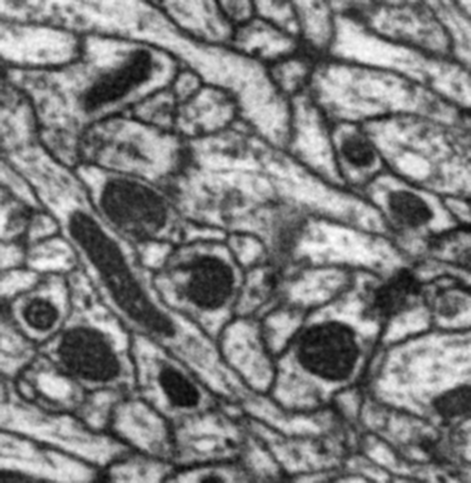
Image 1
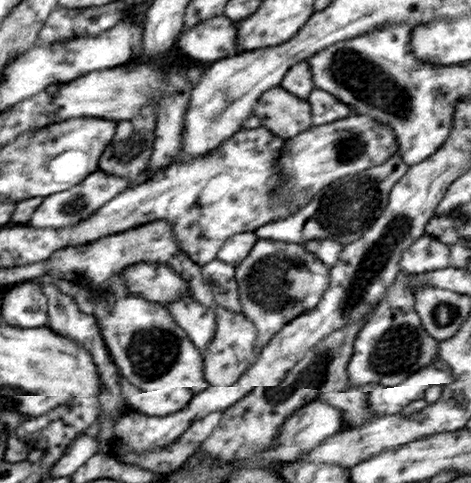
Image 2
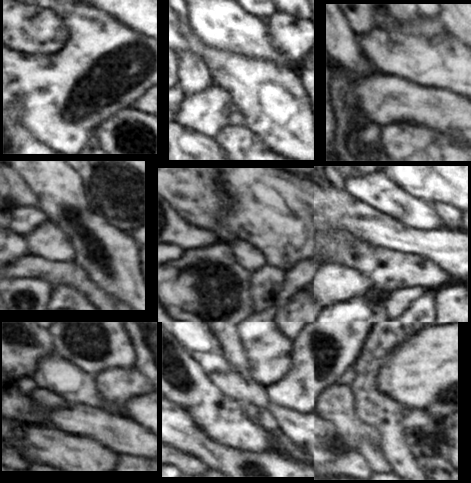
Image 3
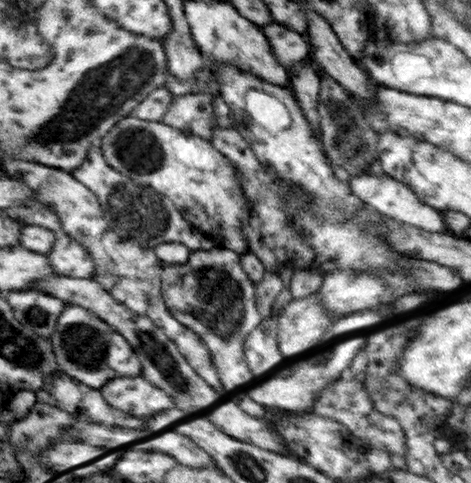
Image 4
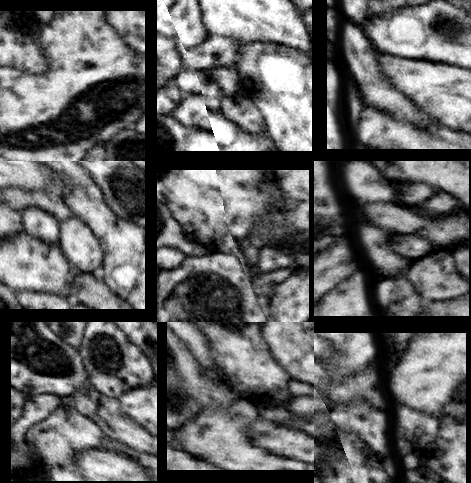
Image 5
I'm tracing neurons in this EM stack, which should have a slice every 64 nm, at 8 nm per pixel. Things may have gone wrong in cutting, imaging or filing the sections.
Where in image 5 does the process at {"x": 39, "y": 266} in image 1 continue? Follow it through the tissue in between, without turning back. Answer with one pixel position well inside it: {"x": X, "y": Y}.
{"x": 78, "y": 242}

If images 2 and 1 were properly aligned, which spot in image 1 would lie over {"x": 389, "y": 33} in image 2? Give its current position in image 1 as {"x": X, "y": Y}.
{"x": 93, "y": 34}

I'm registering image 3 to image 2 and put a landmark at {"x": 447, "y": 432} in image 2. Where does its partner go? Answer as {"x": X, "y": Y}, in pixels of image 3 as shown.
{"x": 13, "y": 419}

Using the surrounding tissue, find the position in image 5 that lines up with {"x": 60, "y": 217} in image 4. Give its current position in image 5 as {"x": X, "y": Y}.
{"x": 59, "y": 195}

